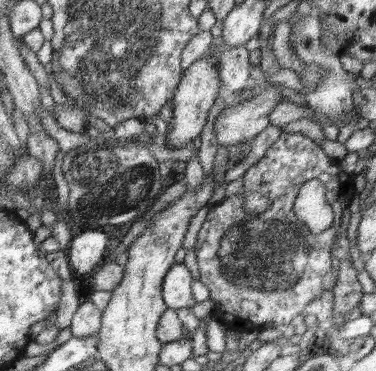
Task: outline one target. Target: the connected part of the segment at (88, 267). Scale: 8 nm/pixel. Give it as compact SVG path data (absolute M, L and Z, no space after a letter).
M100 228L76 230L69 247L65 250L68 264L74 273L89 273L103 263L109 237Z

